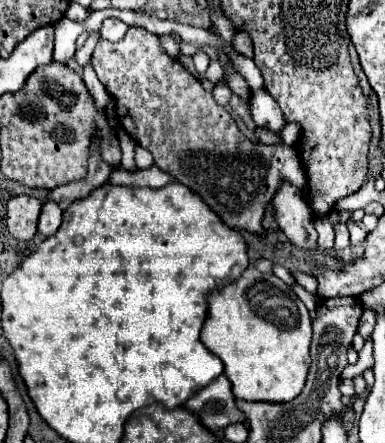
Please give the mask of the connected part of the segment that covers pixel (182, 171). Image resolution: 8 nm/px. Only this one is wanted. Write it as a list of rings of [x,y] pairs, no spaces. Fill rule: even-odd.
[[[128,28],[126,36],[114,44],[100,38],[92,54],[92,66],[100,82],[116,98],[116,114],[124,130],[136,140],[136,144],[140,144],[154,156],[154,162],[160,170],[172,174],[180,184],[188,186],[194,194],[200,194],[200,198],[230,228],[236,228],[236,230],[242,228],[262,236],[264,234],[262,216],[266,212],[268,202],[272,200],[278,186],[282,184],[282,180],[290,180],[296,188],[304,188],[306,176],[296,156],[296,150],[286,144],[264,146],[264,144],[250,142],[238,130],[230,112],[224,106],[218,106],[212,94],[202,88],[200,80],[194,78],[178,60],[170,58],[162,50],[158,36],[150,34],[148,30]]]

